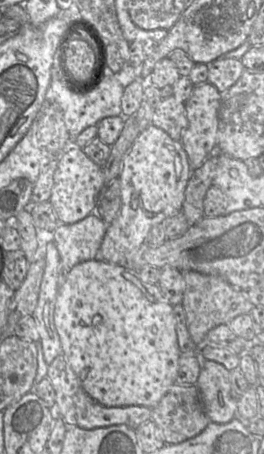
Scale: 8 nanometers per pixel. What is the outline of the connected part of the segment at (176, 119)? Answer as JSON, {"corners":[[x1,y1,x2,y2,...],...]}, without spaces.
{"corners":[[173,95,163,99,154,109,151,124,165,131,173,140,180,141,188,126,185,102]]}

